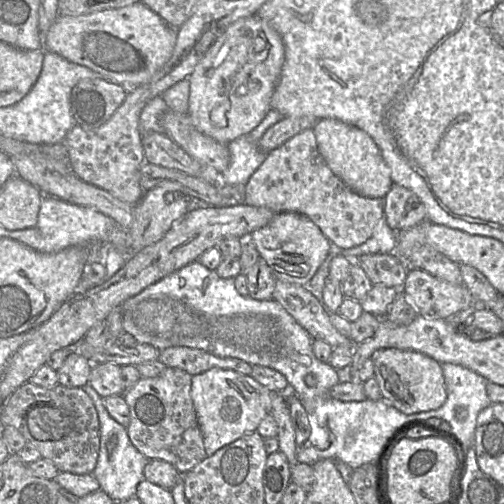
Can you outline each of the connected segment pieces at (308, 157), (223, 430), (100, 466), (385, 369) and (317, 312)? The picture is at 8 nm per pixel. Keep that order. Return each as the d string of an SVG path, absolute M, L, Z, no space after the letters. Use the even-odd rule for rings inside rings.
M307 128L267 153L264 162L249 178L245 189L245 203L268 208L275 213L295 212L311 219L333 244L343 249L365 243L384 217L383 199L364 197L350 189L336 176L321 156L313 128Z
M212 368L192 376L191 398L207 456L247 433L257 431L261 420L270 414L271 393L252 375L231 369Z
M86 384L82 389L88 394L98 413L100 423L100 450L93 474L97 478L100 490L105 492L112 500L123 501L135 496L137 486L144 479L144 467L149 459L140 453L130 441L127 428L114 420L102 403L102 397ZM111 435L116 435L118 442L112 452L108 452L107 441Z
M386 348L372 357L374 376L380 387L382 399L400 412L410 415L440 408L447 399L441 363L413 350Z
M276 280L272 298L279 302L313 339L323 340L333 348L353 344L332 325L330 312L321 299L306 286Z

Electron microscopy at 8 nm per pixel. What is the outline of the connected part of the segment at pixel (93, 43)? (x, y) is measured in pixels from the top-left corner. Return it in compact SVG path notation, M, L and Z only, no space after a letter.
M137 2L132 5L116 8L106 9L90 14L83 14L78 16L58 16L52 26L49 28L47 34L43 39L43 49L46 51L54 52L70 62L86 66L91 70L100 73L104 79L113 83L121 85L127 92L130 87L137 87L149 82L152 77L165 65L173 54L177 42L177 29L169 26L156 12L150 9L142 2Z

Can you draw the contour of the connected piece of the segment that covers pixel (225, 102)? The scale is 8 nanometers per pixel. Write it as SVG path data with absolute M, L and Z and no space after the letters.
M257 14L232 23L214 40L189 76L188 116L193 125L201 133L223 144L251 133L271 109L271 97L284 61L285 46L280 34Z

